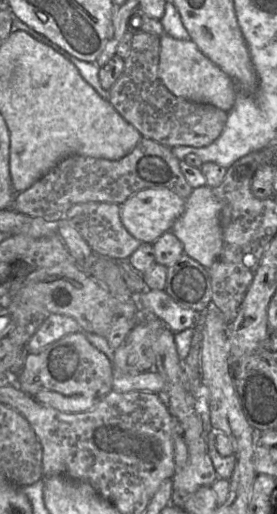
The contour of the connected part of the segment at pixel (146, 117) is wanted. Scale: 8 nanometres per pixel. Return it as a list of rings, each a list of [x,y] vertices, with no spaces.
[[[147,32],[134,34],[130,52],[124,59],[124,70],[108,91],[108,101],[142,137],[170,148],[210,145],[222,133],[228,112],[211,104],[197,103],[173,95],[158,76],[159,56],[159,36]]]

